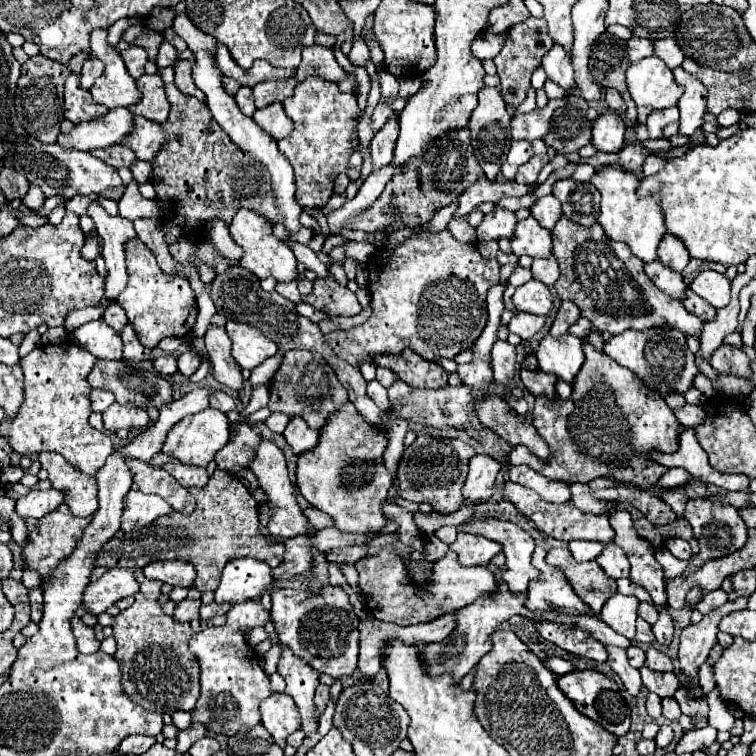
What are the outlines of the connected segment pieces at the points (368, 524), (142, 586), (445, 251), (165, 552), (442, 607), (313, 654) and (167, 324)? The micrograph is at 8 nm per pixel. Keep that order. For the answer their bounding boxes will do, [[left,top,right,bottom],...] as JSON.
[[297,402,393,532],[115,570,199,712],[325,226,499,366],[95,470,285,592],[355,550,497,626],[271,584,359,678],[115,242,197,348]]

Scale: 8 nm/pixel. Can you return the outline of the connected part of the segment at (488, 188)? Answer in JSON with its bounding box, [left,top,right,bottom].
[453,176,529,218]

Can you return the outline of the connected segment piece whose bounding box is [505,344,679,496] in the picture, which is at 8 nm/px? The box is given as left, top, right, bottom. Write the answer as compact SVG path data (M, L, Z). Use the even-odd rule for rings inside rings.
M589 344L583 346L583 352L585 362L571 384L573 392L569 400L561 400L559 396L553 400L547 396L535 398L533 426L549 446L551 454L545 460L539 460L533 452L529 452L529 448L515 446L505 454L507 462L527 464L543 476L565 484L589 482L605 476L619 482L647 486L645 490L655 496L661 494L663 488L657 488L655 482L663 472L667 472L667 468L651 462L647 452L677 452L679 422L673 410L667 406L663 396L657 396L657 392L645 388L635 372L629 372L627 368L609 360L605 352L599 352Z

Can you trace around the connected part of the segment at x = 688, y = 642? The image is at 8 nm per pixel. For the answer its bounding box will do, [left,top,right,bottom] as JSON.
[679,598,747,698]

